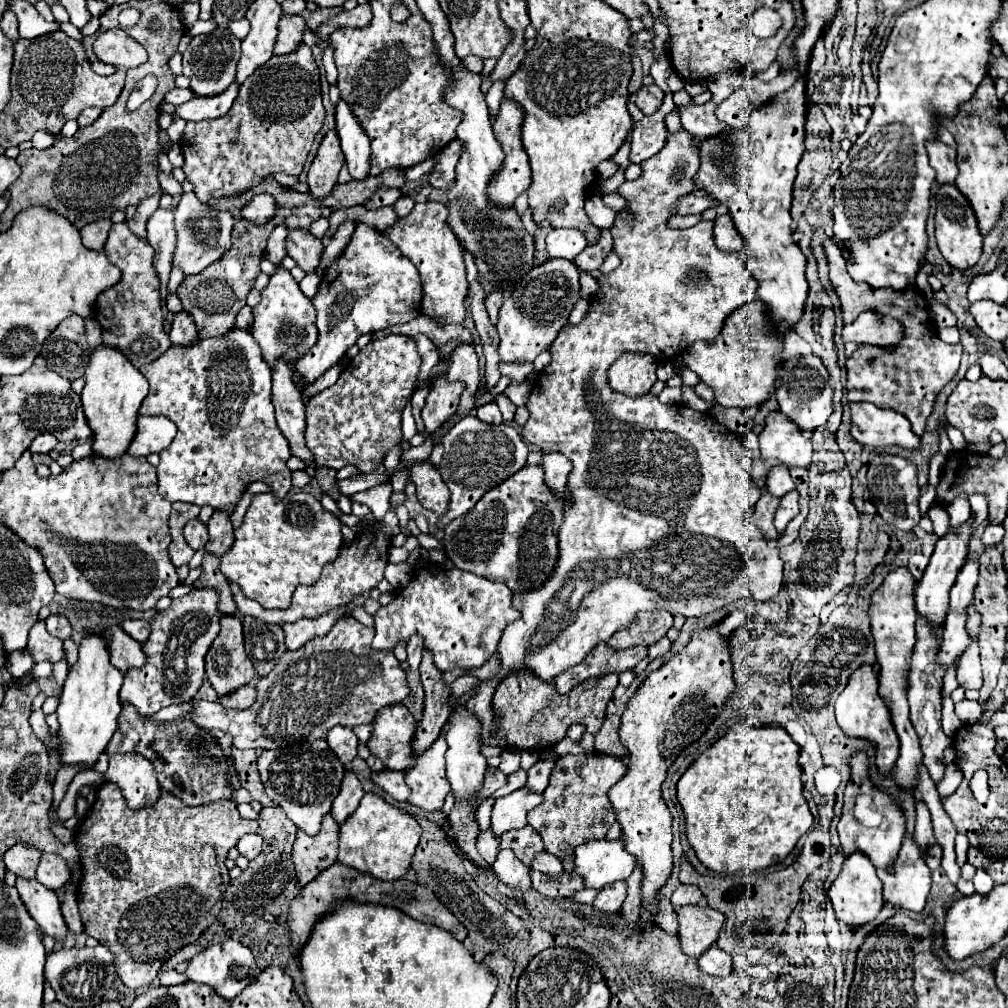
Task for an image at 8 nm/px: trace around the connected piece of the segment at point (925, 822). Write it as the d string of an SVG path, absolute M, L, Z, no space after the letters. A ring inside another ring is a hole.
M918 801L916 803L916 829L914 829L914 841L920 849L920 853L924 855L926 849L930 845L936 843L936 837L934 837L934 831L932 831L932 821L930 821L930 813L924 805L924 801Z

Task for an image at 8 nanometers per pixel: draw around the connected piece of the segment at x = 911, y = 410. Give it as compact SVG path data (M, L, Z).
M832 239L826 241L826 255L830 267L830 281L842 301L842 317L846 325L852 323L860 311L876 309L882 315L894 317L904 327L904 339L896 345L894 353L884 353L880 347L874 345L860 345L848 357L848 401L870 401L882 409L894 409L912 423L912 433L922 437L926 429L926 419L932 413L936 397L942 393L944 385L952 381L960 367L963 353L961 343L950 345L938 339L936 327L930 325L928 319L928 303L914 289L908 289L908 293L896 293L892 289L868 289L868 285L864 283L854 283L848 277L844 265L844 249L840 249Z

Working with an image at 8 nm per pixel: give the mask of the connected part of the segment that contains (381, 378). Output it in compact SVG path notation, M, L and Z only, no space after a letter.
M406 335L372 339L332 387L310 397L306 403L306 445L314 453L316 465L332 469L356 465L360 473L374 471L384 455L402 441L402 409L414 393L420 363L414 339Z

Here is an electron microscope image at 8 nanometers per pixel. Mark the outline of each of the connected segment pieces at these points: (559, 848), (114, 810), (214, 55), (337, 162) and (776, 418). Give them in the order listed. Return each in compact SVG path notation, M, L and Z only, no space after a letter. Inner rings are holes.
M566 755L560 757L552 781L544 791L544 803L528 813L528 823L540 833L544 849L560 859L572 857L574 849L590 839L606 837L608 827L616 821L608 789L626 773L622 759L610 755Z
M100 785L96 803L74 833L82 865L78 903L84 931L112 949L118 977L128 989L150 985L164 961L182 947L196 943L202 931L212 925L218 917L224 889L230 883L224 865L226 855L236 847L242 835L256 831L258 821L242 819L234 801L228 799L190 807L178 797L170 797L170 793L162 791L160 801L152 809L132 811L116 785Z
M218 27L214 33L208 35L196 35L188 49L182 55L182 67L184 75L190 77L190 89L198 97L214 97L220 95L228 85L234 81L236 75L236 61L240 59L240 39L232 37L228 29Z
M328 131L308 171L308 187L312 197L324 199L338 183L338 171L344 165L344 153L336 131Z
M774 411L766 417L764 431L760 433L760 453L762 453L762 457L782 459L786 467L808 467L810 459L812 459L812 443L802 437L800 427L790 417L786 417L780 411Z

